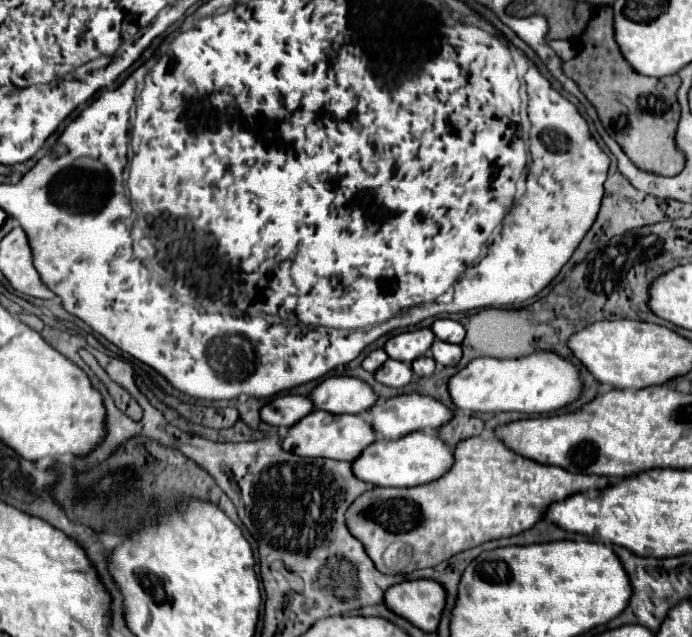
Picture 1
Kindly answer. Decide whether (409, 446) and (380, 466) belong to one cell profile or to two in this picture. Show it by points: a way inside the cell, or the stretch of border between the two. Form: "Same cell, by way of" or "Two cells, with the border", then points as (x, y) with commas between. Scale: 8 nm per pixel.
Same cell, by way of (400, 459)

